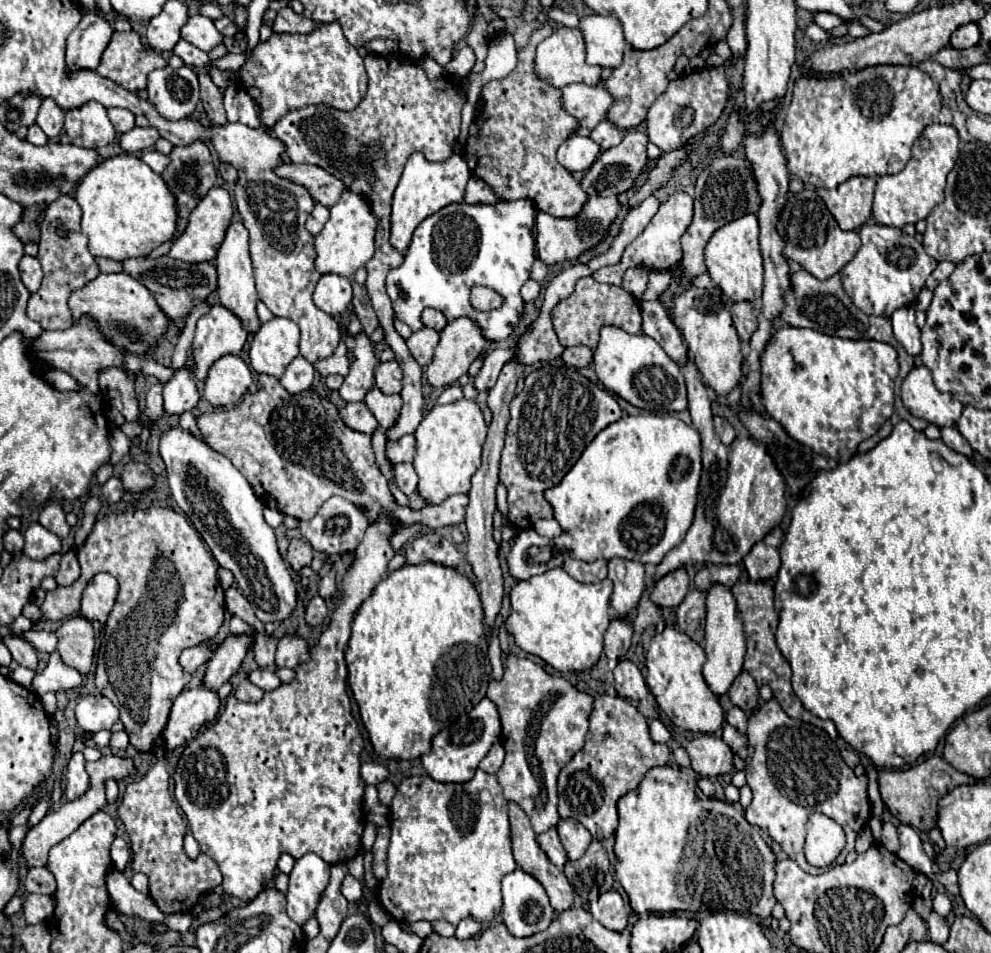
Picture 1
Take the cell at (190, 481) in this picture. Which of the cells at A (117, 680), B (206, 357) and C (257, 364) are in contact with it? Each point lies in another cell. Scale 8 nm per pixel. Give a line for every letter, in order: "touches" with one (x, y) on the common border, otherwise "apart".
A: touches (202, 538)
B: apart
C: apart

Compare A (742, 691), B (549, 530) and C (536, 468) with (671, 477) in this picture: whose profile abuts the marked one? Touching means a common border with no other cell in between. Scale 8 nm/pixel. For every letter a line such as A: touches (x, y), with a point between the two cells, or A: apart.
A: apart
B: touches (559, 528)
C: touches (574, 463)

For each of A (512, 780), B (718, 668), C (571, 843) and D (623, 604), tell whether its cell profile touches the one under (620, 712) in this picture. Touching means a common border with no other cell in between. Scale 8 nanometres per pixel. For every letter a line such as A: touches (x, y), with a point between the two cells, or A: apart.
A: touches (572, 757)
B: apart
C: touches (580, 823)
D: apart

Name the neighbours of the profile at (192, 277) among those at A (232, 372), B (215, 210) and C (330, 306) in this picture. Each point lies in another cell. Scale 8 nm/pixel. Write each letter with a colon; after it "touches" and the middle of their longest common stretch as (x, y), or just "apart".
A: apart
B: touches (188, 261)
C: apart

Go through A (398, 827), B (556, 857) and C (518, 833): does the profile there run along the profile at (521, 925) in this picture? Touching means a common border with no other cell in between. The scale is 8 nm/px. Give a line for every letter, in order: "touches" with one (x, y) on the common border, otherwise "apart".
A: touches (500, 888)
B: apart
C: touches (542, 885)

